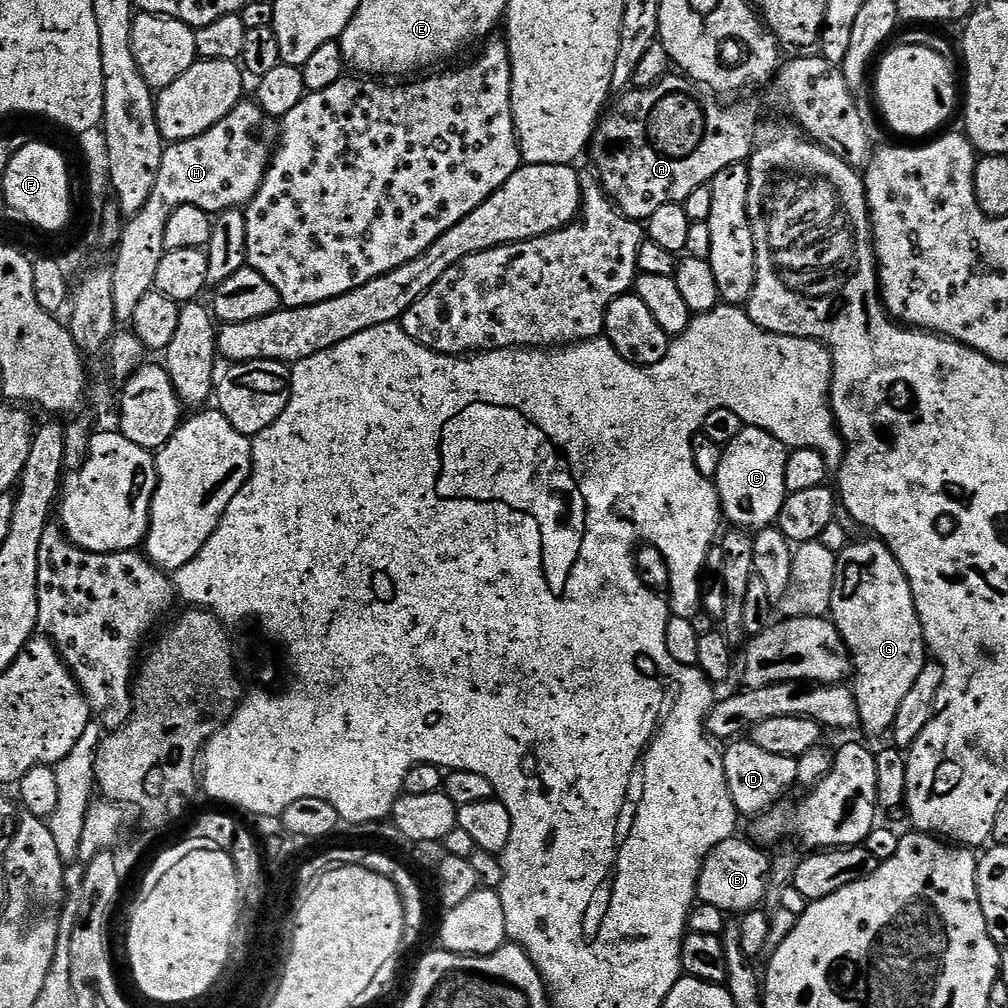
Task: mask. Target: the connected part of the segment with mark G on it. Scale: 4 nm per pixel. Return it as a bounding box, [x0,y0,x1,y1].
[830,538,926,736]

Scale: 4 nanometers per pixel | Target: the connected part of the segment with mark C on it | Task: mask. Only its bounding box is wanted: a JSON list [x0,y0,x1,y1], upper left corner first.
[714,426,789,530]

